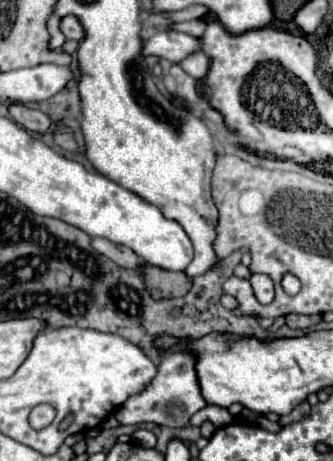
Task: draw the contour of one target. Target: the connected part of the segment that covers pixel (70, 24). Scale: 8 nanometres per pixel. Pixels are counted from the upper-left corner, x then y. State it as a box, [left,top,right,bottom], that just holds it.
[60,16,84,40]

